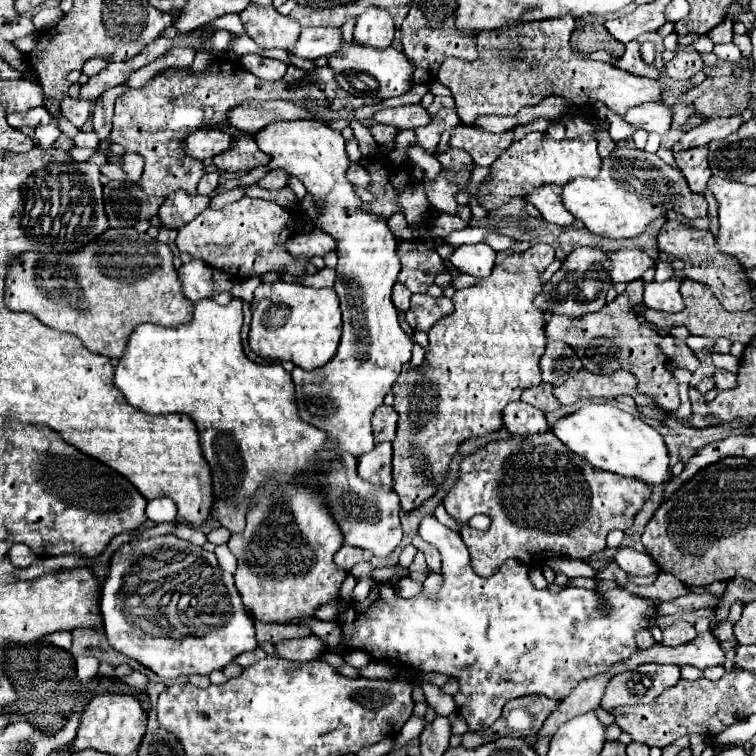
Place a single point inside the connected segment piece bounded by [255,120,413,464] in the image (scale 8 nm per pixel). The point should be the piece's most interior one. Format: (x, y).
(373, 349)

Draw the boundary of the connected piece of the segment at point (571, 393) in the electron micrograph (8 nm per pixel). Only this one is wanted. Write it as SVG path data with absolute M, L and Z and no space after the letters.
M587 370L577 372L567 380L567 384L555 386L553 394L561 404L573 404L579 398L617 398L629 394L641 406L653 406L647 396L635 392L635 376L627 370L617 370L613 374L591 374Z

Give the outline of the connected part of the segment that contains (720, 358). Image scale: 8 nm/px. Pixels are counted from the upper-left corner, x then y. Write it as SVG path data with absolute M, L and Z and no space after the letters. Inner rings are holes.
M713 354L711 358L717 368L725 368L729 372L737 372L737 368L739 368L739 360L731 354Z

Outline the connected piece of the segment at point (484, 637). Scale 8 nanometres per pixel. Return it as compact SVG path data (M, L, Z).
M433 514L425 516L419 524L419 534L423 540L427 540L429 544L433 544L439 552L441 552L441 558L443 558L443 586L441 590L429 598L425 594L419 594L419 596L413 596L413 598L399 598L395 588L391 584L377 584L373 586L371 594L367 596L367 600L363 602L349 602L349 606L339 614L337 618L337 624L343 632L341 636L341 642L335 650L335 654L343 654L345 650L365 650L369 652L369 656L375 660L375 662L387 662L389 666L409 666L417 672L441 672L441 674L447 674L447 676L453 676L459 680L461 684L461 690L459 694L455 694L455 702L457 702L457 712L467 720L469 724L469 730L481 730L481 728L487 728L489 724L493 724L499 716L501 716L501 710L505 706L507 700L513 700L513 698L519 698L519 696L527 696L527 694L543 694L547 698L553 698L553 700L563 700L565 696L569 696L571 688L577 686L577 682L585 680L585 678L591 678L599 672L605 672L611 664L617 664L617 662L623 662L625 658L631 656L631 652L637 648L635 646L635 632L639 628L651 628L653 626L653 618L655 618L655 606L651 606L645 598L641 596L635 596L623 588L611 588L611 590L605 590L605 592L595 592L595 590L585 590L585 588L563 588L561 592L553 594L549 590L537 590L531 580L529 580L529 570L525 564L517 562L517 560L505 560L503 566L499 568L499 572L495 572L491 578L481 578L473 572L471 564L469 564L469 550L465 546L465 542L461 540L461 536L453 530L449 530L447 526L443 526Z

